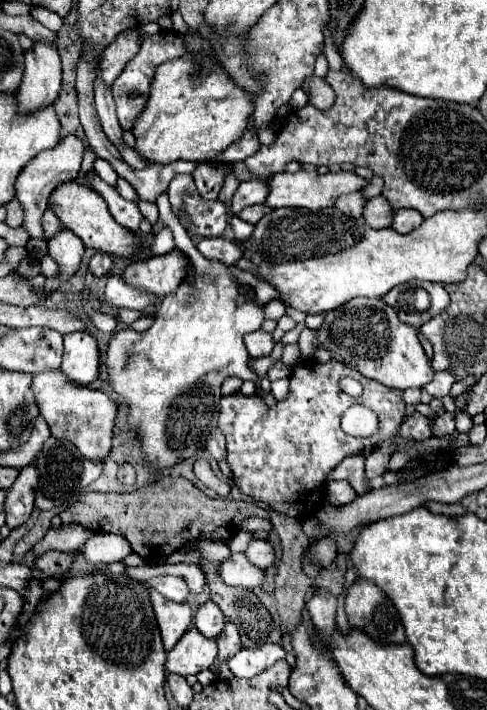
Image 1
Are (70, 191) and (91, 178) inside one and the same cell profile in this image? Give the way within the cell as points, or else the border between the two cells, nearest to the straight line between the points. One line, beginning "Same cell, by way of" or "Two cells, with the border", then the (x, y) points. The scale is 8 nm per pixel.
Two cells, with the border (86, 184), (94, 188), (104, 198), (112, 217), (122, 227), (134, 232)

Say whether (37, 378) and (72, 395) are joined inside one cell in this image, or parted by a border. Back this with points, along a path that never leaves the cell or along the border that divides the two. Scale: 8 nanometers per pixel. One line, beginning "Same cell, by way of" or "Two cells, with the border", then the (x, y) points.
Same cell, by way of (51, 392)

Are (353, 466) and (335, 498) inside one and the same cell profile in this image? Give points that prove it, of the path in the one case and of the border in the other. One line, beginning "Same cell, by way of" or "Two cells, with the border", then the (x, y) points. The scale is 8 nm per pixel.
Two cells, with the border (327, 482), (339, 480), (349, 481), (359, 496)

